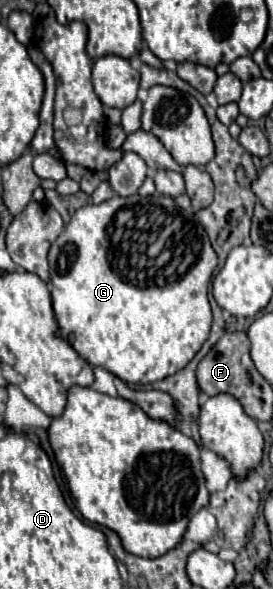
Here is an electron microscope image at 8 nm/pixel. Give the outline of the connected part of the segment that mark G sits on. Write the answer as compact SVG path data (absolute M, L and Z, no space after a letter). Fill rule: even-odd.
M132 195L132 197L112 197L106 203L100 205L86 205L80 207L70 223L64 227L64 231L58 235L58 239L52 243L50 253L48 253L48 261L50 261L50 273L52 273L52 307L56 313L56 321L60 327L60 335L64 339L68 339L72 343L72 347L92 365L92 367L102 367L108 373L120 377L126 383L132 385L140 385L140 383L154 383L160 381L168 375L178 373L182 367L186 367L186 363L190 363L190 359L200 351L202 343L208 339L210 333L210 325L212 325L212 311L210 311L210 303L208 303L208 285L212 279L212 273L218 265L218 255L214 253L214 249L210 247L210 239L204 231L204 227L198 223L198 219L194 215L188 215L186 211L182 211L172 197L168 195L150 195L150 197L140 197L140 195ZM126 209L126 227L118 227L116 225L116 215Z

